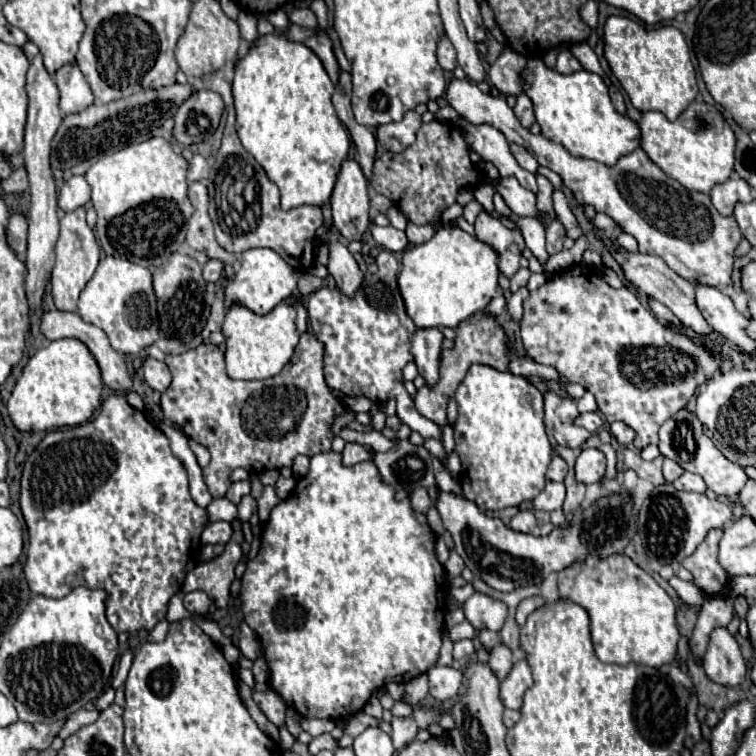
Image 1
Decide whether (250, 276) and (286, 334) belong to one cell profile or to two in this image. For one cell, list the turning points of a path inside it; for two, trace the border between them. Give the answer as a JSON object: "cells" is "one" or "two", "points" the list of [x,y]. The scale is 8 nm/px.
{"cells":"two","points":[[226,308],[230,307],[233,303],[240,303],[257,315],[266,315],[279,303],[284,302]]}

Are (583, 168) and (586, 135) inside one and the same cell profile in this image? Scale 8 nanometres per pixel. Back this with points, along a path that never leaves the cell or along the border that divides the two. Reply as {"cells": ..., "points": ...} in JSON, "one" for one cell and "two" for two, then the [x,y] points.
{"cells":"two","points":[[547,138],[562,145],[575,157],[594,159],[599,163],[603,163],[603,165],[607,165],[607,167],[616,165],[617,161],[624,157]]}

